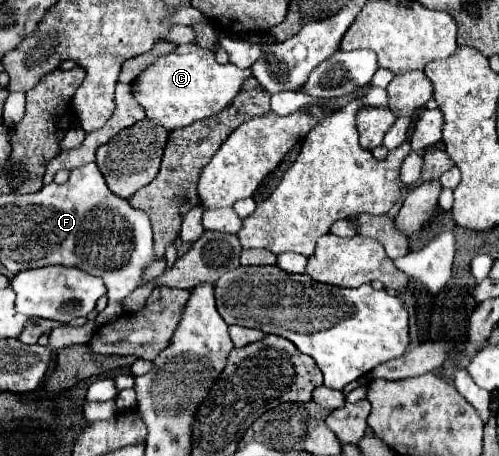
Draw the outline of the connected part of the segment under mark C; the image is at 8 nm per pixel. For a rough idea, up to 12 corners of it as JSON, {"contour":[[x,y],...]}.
{"contour":[[180,44],[132,84],[168,132],[226,108],[252,70]]}

